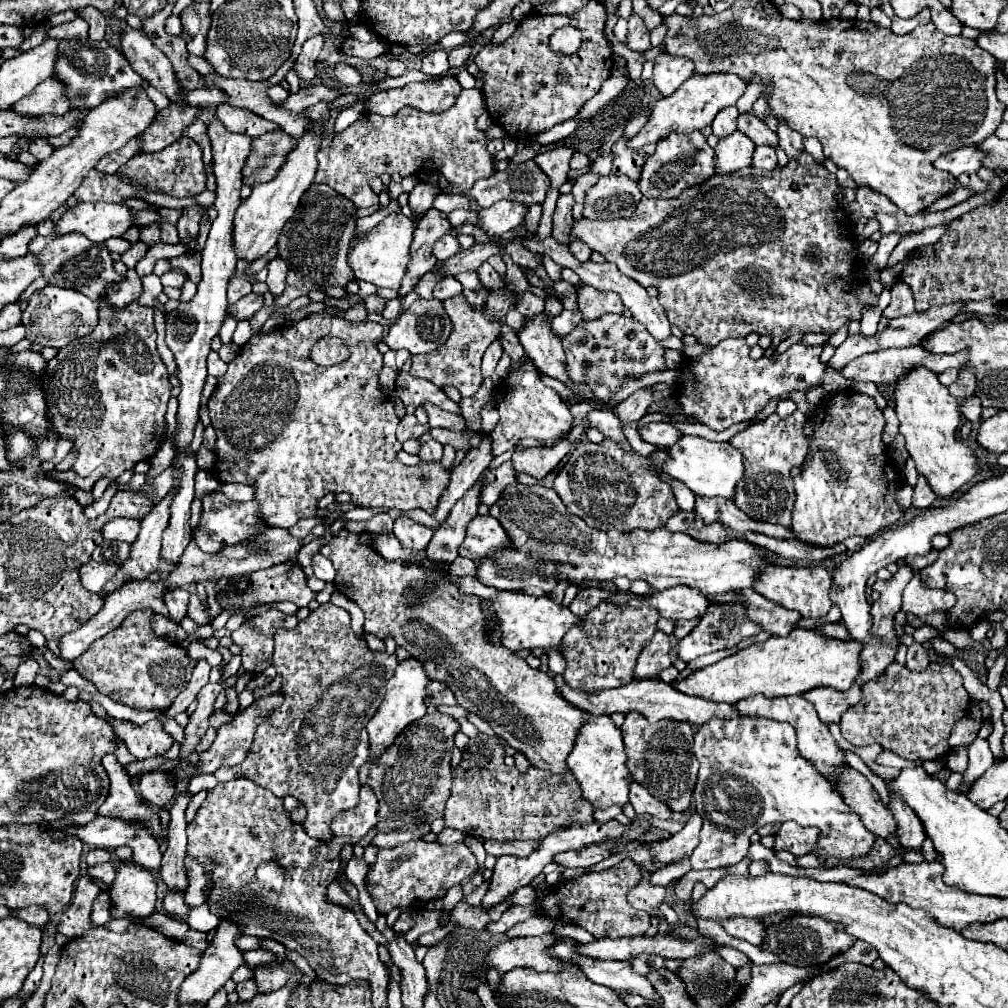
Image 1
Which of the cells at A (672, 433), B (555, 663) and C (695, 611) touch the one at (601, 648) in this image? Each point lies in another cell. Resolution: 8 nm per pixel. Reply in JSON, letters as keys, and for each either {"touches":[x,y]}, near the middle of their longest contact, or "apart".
{"A":"apart","B":{"touches":[565,660]},"C":{"touches":[650,605]}}

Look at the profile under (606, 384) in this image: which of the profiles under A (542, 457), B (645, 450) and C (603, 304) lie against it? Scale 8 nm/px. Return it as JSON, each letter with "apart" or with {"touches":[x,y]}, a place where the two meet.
{"A":"apart","B":"apart","C":{"touches":[602,316]}}

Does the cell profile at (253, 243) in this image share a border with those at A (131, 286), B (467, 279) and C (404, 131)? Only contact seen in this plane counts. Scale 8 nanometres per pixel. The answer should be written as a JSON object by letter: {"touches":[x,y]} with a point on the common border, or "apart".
{"A":"apart","B":"apart","C":{"touches":[317,162]}}

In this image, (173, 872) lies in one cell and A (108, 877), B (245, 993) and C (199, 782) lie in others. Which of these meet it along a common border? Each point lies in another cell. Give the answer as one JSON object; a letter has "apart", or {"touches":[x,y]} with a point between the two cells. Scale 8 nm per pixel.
{"A":"apart","B":"apart","C":{"touches":[187,788]}}

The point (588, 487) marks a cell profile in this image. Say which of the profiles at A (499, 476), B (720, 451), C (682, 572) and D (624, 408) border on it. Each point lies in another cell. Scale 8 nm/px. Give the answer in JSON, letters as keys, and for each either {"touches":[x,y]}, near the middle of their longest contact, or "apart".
{"A":"apart","B":{"touches":[665,458]},"C":{"touches":[595,527]},"D":"apart"}

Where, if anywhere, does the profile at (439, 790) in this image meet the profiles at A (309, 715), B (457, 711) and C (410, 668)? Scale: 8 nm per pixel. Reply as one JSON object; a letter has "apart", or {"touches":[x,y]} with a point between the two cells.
{"A":{"touches":[358,772]},"B":{"touches":[445,713]},"C":{"touches":[397,735]}}

